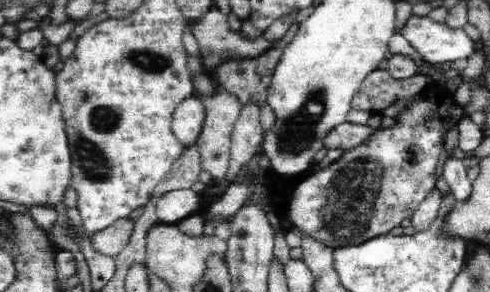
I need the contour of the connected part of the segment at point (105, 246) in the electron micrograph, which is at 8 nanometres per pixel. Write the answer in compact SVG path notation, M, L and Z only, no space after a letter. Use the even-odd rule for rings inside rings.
M129 217L115 221L111 226L90 235L91 246L95 252L111 259L117 256L128 243L135 221Z

